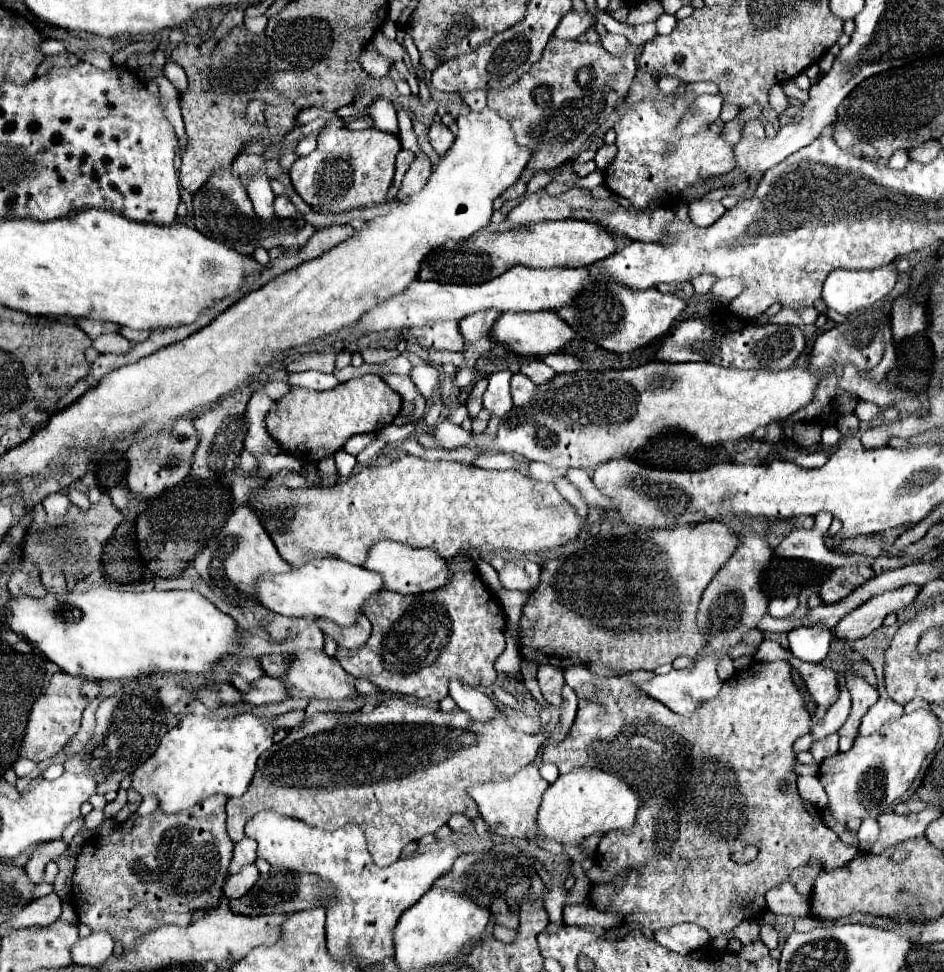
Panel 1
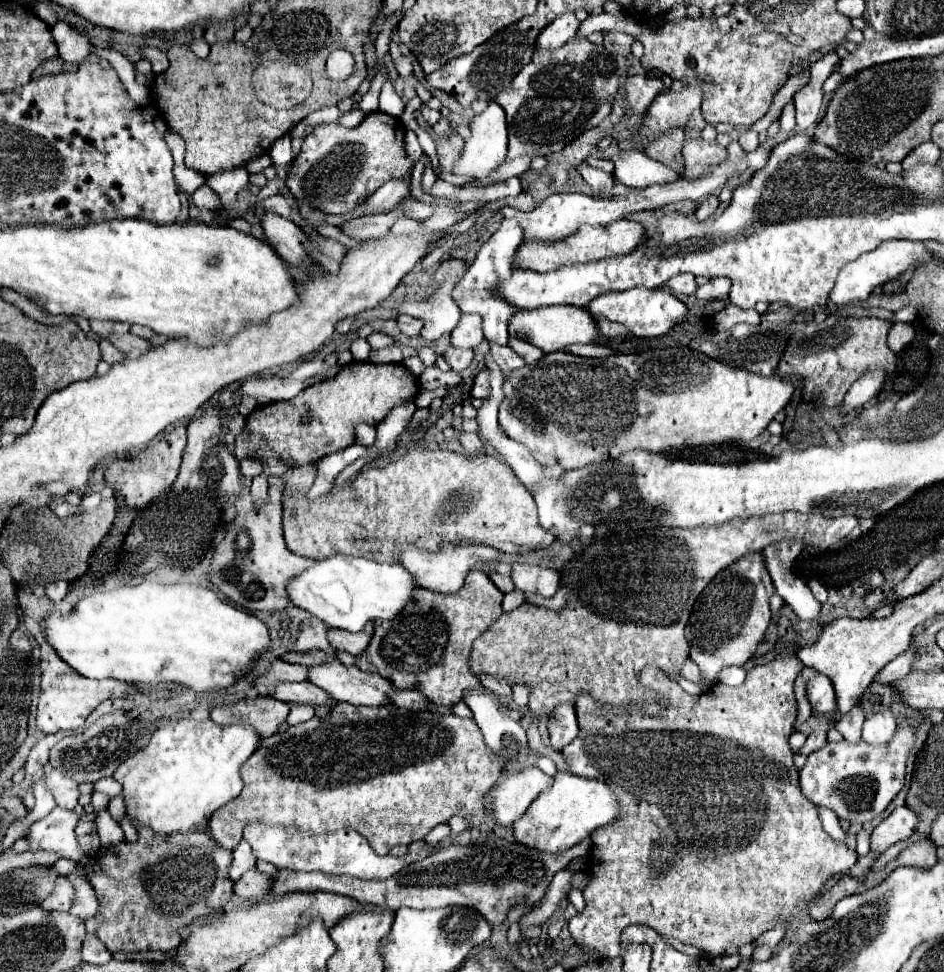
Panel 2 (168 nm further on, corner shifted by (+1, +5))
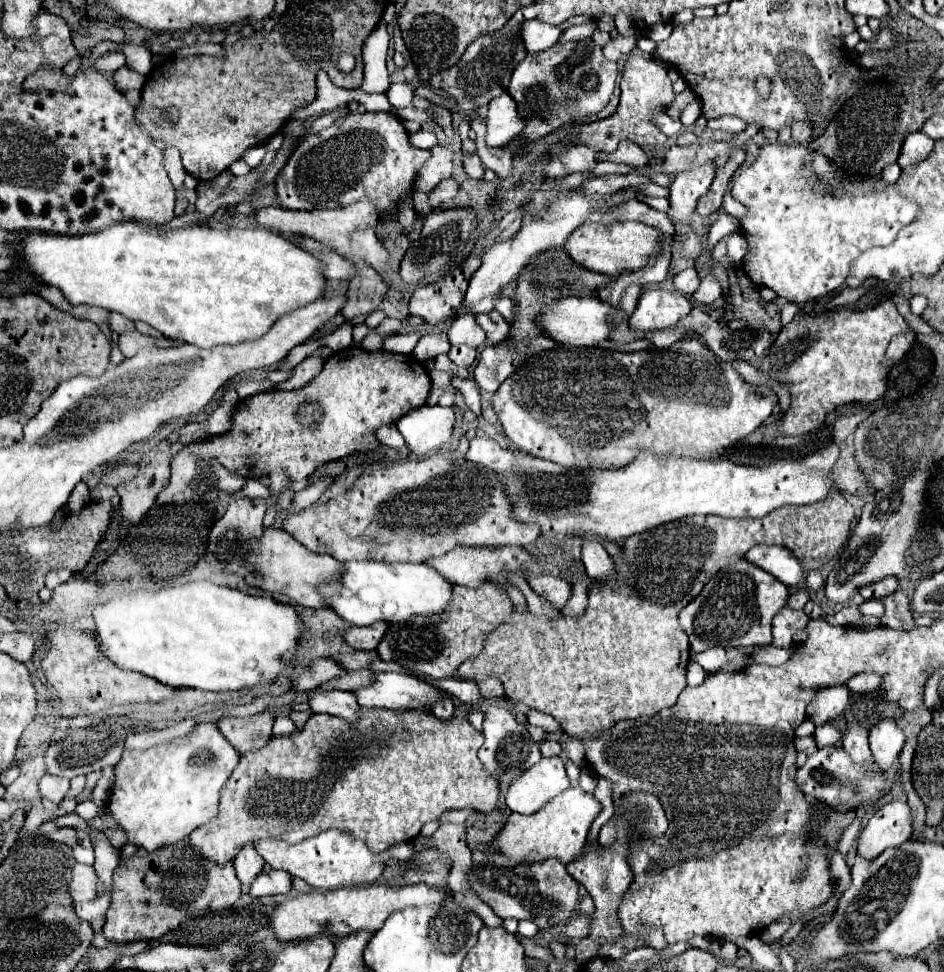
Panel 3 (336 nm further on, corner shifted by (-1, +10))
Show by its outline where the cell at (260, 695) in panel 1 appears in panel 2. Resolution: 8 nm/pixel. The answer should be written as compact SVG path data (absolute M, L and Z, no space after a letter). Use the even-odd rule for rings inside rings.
M280 683L276 685L276 699L286 701L286 703L300 703L300 705L334 705L336 701L328 697L328 693L314 683Z

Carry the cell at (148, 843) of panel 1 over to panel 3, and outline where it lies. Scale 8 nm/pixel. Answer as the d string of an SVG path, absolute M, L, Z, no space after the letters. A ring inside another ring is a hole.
M190 838L176 844L162 846L154 852L138 848L136 854L124 860L114 870L112 904L106 912L102 934L108 942L136 942L158 940L170 930L178 928L186 918L198 916L206 910L222 910L232 906L242 894L242 886L234 876L232 864L214 864L194 852Z

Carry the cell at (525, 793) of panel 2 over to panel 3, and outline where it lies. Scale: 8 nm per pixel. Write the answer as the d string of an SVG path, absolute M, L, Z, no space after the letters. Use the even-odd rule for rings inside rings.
M542 758L538 764L530 766L514 784L510 784L506 794L506 806L518 814L534 814L552 796L564 792L570 780L564 770L564 762L554 758Z

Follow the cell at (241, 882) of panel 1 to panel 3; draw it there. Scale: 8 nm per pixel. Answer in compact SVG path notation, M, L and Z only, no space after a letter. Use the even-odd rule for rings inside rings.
M272 870L272 872L258 874L252 886L248 888L248 894L254 898L260 898L260 896L272 896L272 894L286 894L290 890L292 890L290 874L282 870Z

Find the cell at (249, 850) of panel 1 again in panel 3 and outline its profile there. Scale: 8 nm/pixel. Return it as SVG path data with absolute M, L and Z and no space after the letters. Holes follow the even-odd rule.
M246 844L234 858L234 868L236 868L236 876L238 880L242 882L242 888L244 892L250 888L252 880L262 872L262 866L264 866L264 860L262 856L254 850L252 844Z

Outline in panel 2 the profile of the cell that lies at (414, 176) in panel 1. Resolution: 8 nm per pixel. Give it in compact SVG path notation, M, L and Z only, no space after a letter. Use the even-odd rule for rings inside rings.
M404 181L384 183L380 189L376 189L376 193L372 193L364 201L364 205L368 207L368 215L376 215L376 213L382 213L382 211L394 207L398 201L404 199L408 189L410 189L410 185L404 183Z

